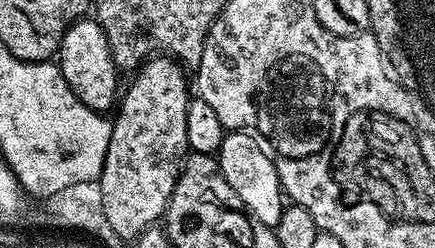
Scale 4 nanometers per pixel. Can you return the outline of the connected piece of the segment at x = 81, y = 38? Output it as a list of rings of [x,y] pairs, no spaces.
[[[85,16],[79,22],[75,22],[64,34],[64,39],[58,51],[58,65],[60,75],[70,84],[74,96],[82,100],[91,110],[108,112],[118,102],[118,90],[116,94],[116,74],[118,67],[114,64],[112,53],[106,40],[106,32],[102,32],[99,22]]]

